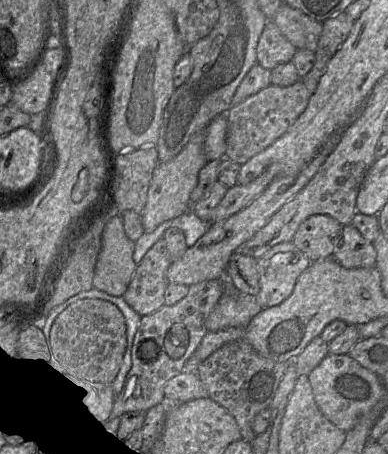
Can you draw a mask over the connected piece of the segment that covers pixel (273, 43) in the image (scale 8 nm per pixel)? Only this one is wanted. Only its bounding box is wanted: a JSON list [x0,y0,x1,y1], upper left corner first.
[257,19,296,70]

